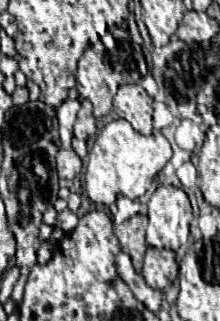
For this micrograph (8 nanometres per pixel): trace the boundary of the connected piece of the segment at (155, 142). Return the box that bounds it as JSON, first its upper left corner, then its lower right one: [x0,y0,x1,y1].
[84,120,170,206]

